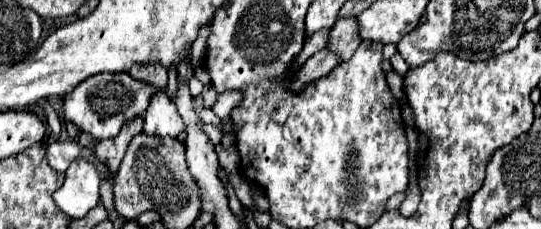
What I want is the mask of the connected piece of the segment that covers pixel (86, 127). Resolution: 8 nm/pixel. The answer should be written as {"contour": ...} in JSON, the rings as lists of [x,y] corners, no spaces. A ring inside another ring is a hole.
{"contour":[[[127,72],[117,74],[95,74],[83,80],[73,88],[73,92],[63,96],[63,114],[61,118],[65,122],[73,122],[81,132],[91,134],[95,140],[107,140],[115,138],[121,130],[121,126],[127,120],[133,120],[137,116],[143,116],[145,110],[151,104],[151,98],[159,94],[155,86],[149,86],[143,80],[135,80]]]}

